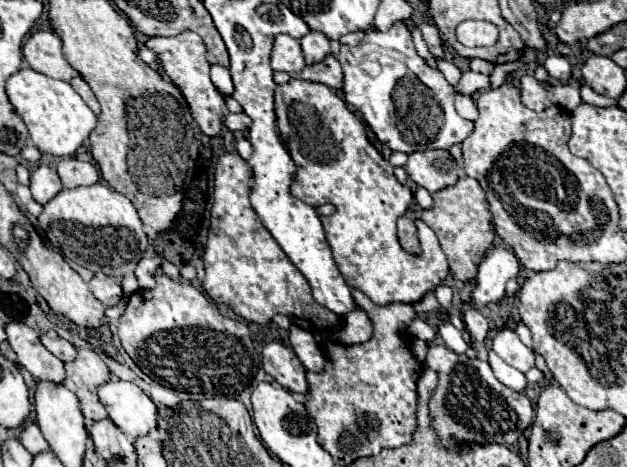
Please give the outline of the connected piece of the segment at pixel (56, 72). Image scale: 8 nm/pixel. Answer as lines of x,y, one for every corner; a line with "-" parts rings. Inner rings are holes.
36,32
22,46
24,60
32,70
46,74
50,78
70,82
78,72
62,56
60,38
54,32

